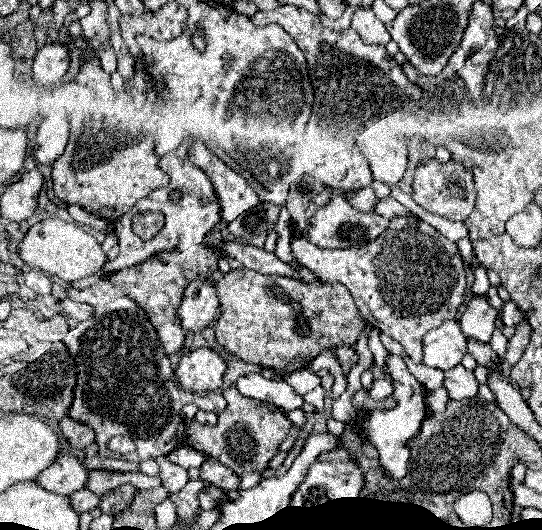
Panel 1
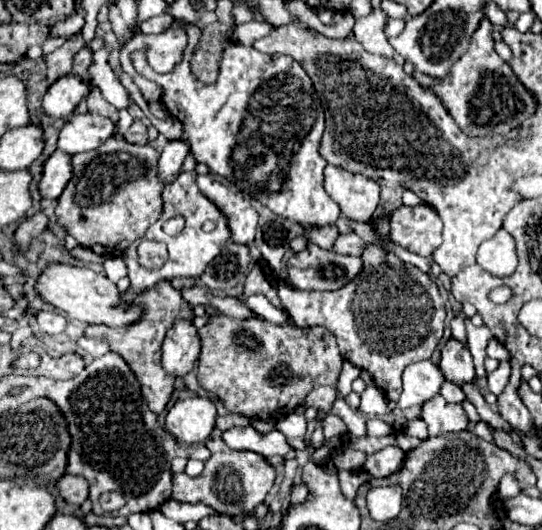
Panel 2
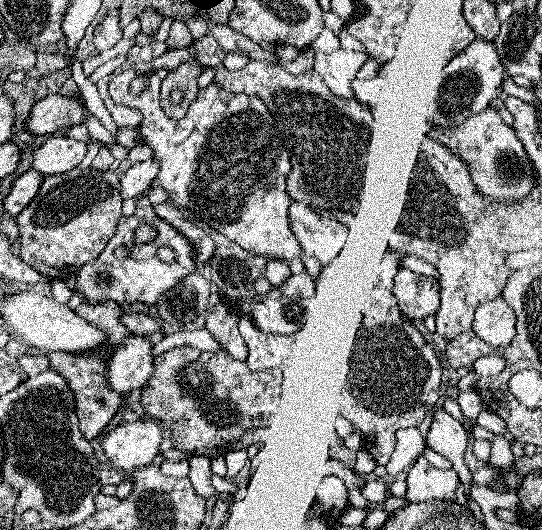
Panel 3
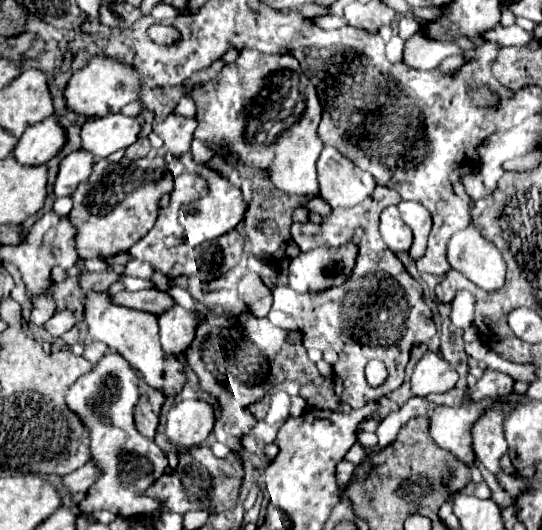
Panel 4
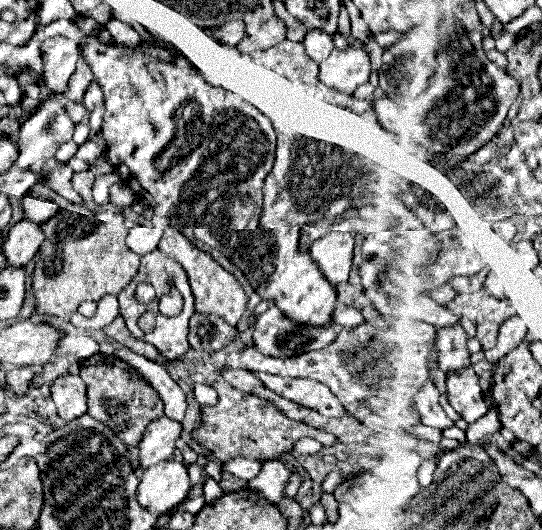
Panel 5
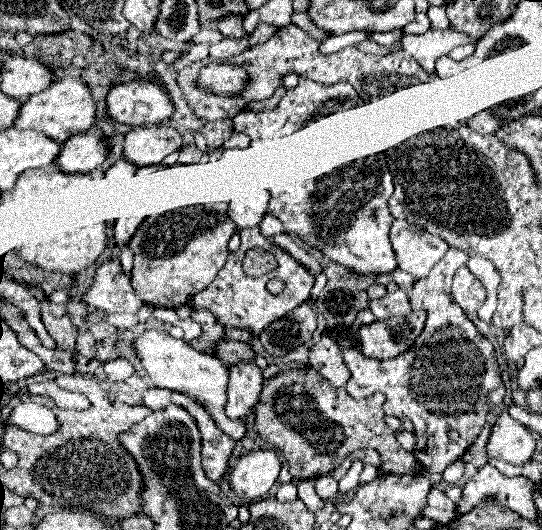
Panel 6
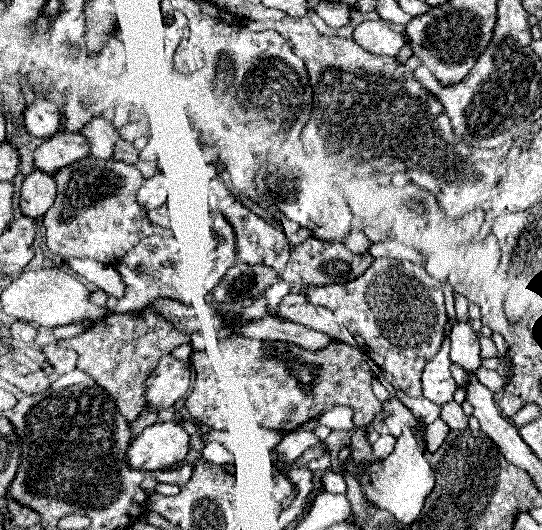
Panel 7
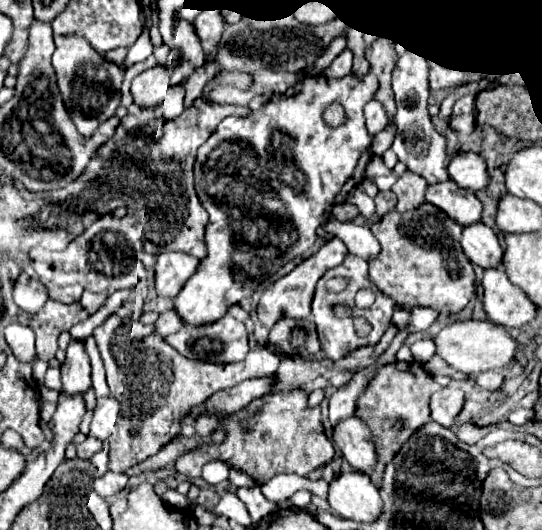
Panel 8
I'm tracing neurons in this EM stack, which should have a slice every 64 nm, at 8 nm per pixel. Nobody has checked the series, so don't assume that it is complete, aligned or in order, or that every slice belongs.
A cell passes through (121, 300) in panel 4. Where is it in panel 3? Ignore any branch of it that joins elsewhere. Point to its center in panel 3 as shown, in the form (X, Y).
(143, 325)

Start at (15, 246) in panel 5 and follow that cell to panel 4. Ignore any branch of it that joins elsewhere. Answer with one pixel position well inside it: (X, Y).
(75, 169)

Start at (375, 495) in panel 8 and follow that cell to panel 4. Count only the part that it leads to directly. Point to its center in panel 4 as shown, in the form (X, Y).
(189, 423)

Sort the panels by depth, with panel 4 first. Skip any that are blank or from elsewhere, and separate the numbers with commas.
4, 6, 3, 2, 1, 7, 8, 5

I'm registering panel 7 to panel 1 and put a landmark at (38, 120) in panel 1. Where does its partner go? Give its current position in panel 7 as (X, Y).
(28, 175)

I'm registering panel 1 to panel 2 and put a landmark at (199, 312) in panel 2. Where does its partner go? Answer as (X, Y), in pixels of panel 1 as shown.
(223, 261)

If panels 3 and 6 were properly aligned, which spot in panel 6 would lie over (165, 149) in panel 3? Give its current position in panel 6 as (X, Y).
(257, 139)

